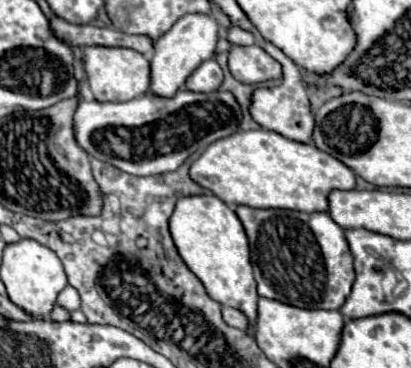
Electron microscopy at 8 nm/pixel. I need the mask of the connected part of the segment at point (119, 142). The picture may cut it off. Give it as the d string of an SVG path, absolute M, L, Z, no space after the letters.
M180 88L172 98L144 94L126 102L80 100L74 114L74 132L78 144L94 158L108 162L134 176L154 176L174 172L190 154L208 144L236 134L242 124L238 100L224 90L208 94Z

